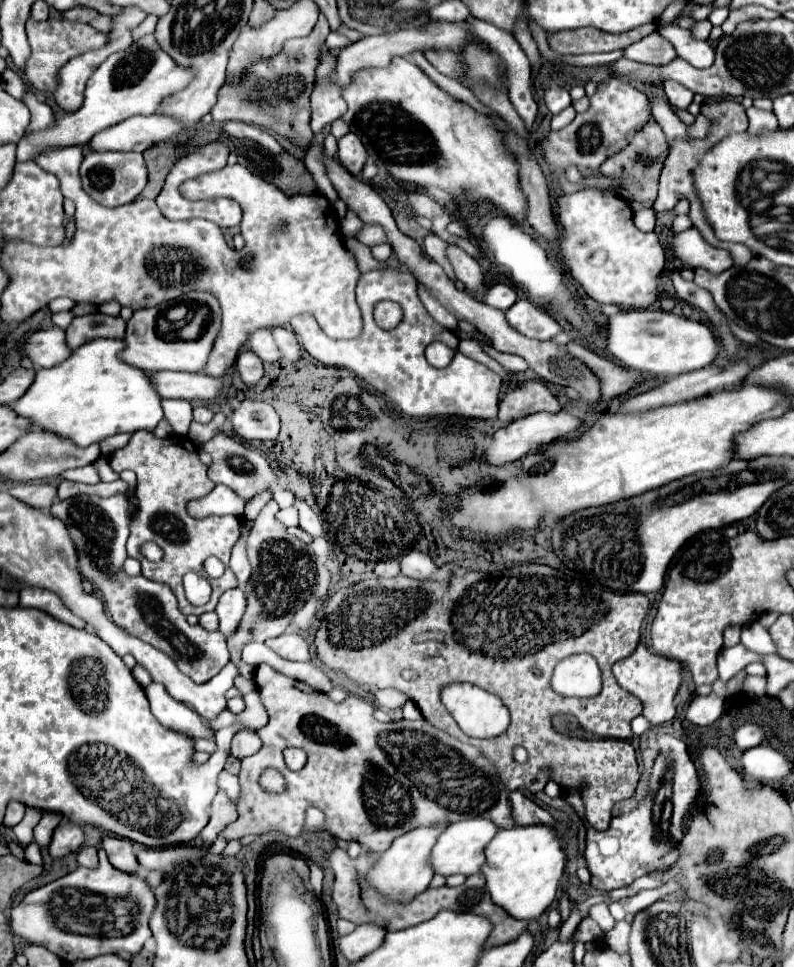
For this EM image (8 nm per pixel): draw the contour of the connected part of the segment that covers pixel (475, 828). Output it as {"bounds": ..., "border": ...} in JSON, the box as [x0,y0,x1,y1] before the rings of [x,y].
{"bounds":[431,817,499,875],"border":[[[473,817],[473,819],[463,819],[457,823],[451,823],[445,833],[437,839],[437,845],[433,847],[431,853],[431,863],[435,867],[435,873],[441,875],[455,875],[455,873],[463,873],[463,875],[475,875],[481,871],[483,863],[485,863],[485,845],[495,837],[495,833],[499,831],[499,827],[483,817]]]}

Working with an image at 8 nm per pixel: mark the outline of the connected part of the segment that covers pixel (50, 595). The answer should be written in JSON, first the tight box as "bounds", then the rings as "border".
{"bounds":[21,587,85,627],"border":[[[23,587],[21,589],[21,607],[33,607],[33,609],[41,609],[45,613],[49,613],[51,617],[71,625],[71,627],[85,627],[85,621],[81,621],[81,617],[73,615],[63,601],[57,597],[57,593],[49,591],[49,589],[41,589],[41,587]]]}

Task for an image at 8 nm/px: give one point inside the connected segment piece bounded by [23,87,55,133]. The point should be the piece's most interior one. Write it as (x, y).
(42, 115)

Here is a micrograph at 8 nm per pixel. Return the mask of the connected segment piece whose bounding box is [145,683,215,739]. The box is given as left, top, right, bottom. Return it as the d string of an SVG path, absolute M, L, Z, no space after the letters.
M151 683L147 689L147 699L151 703L151 713L169 729L177 729L181 733L187 733L193 739L213 739L215 731L207 727L207 723L197 717L187 705L175 701L163 685Z

